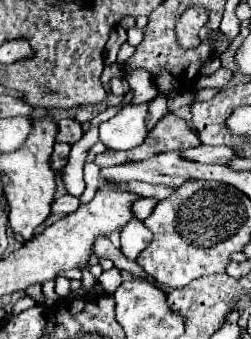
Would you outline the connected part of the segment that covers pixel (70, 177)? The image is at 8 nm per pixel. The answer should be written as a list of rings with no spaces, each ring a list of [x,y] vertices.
[[[110,107],[108,111],[104,111],[104,113],[100,113],[98,117],[94,117],[94,119],[90,121],[90,123],[92,123],[90,131],[88,131],[88,133],[84,133],[84,135],[82,135],[82,139],[80,139],[78,143],[74,143],[74,145],[72,145],[72,151],[70,151],[68,163],[66,163],[64,173],[62,173],[64,185],[66,185],[66,189],[68,189],[68,193],[70,193],[70,195],[80,197],[80,195],[84,193],[86,185],[84,185],[84,179],[82,179],[82,167],[84,167],[84,159],[86,159],[88,149],[90,149],[94,143],[98,143],[98,131],[96,131],[96,129],[98,129],[98,125],[100,125],[102,121],[110,119],[110,115],[112,115],[112,113],[116,113],[116,111],[120,111],[120,109],[122,109],[122,107]]]

